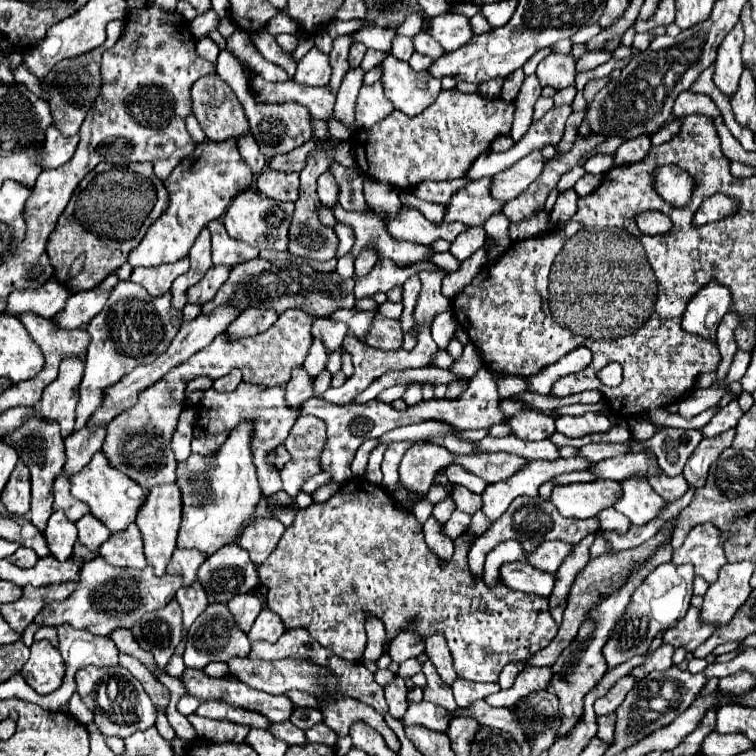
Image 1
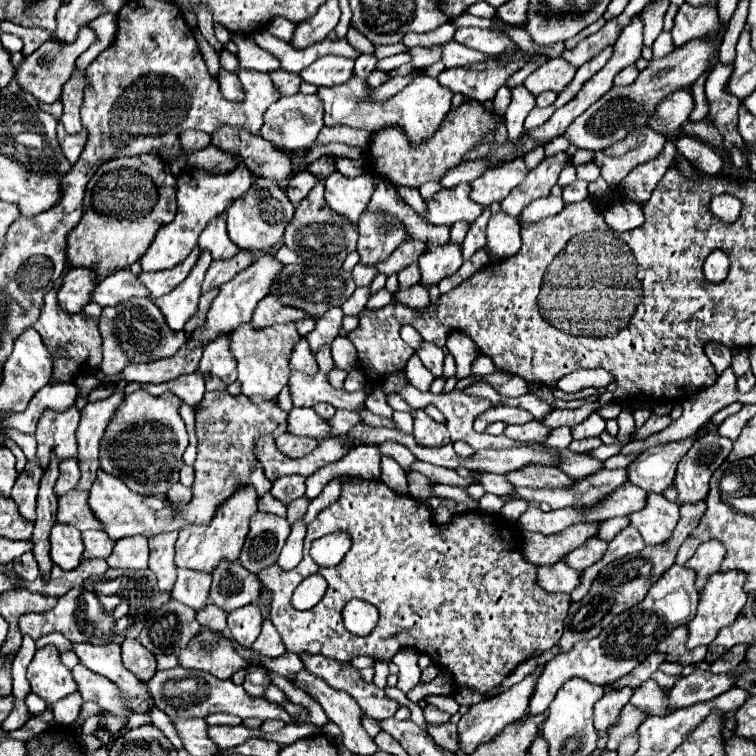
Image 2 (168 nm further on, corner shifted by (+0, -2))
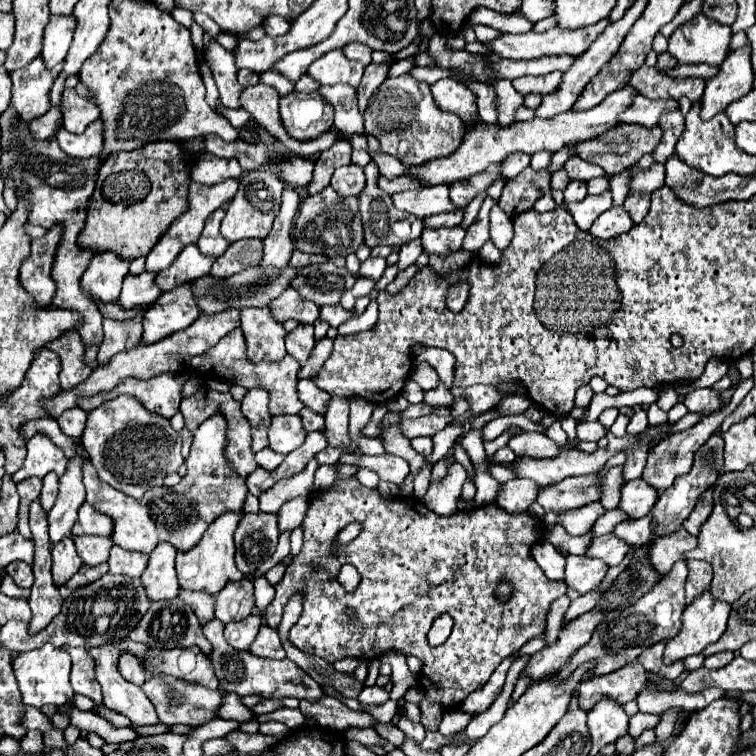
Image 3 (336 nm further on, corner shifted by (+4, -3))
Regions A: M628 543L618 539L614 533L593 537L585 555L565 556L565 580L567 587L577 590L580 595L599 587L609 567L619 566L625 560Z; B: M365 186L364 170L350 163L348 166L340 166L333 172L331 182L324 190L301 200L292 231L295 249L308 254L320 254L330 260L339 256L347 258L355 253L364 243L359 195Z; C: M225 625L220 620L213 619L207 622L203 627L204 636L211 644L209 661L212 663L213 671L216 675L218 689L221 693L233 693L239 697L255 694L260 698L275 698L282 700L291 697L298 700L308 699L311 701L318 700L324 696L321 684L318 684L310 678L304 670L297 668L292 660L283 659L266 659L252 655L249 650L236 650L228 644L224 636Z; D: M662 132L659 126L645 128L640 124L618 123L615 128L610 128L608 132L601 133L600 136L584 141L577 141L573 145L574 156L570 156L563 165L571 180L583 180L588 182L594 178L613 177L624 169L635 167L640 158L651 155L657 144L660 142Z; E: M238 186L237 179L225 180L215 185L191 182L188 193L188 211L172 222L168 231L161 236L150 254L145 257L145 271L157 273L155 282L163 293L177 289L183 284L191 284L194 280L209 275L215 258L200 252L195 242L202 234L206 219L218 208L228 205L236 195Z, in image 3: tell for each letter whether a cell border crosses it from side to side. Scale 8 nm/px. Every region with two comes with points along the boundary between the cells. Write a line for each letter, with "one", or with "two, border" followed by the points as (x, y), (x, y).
A: two, border (585, 555), (598, 557), (609, 566)
B: two, border (329, 185), (341, 195), (358, 195)
C: one
D: two, border (575, 155), (590, 163), (599, 165), (610, 176)
E: two, border (194, 243), (190, 243), (170, 265), (157, 273)

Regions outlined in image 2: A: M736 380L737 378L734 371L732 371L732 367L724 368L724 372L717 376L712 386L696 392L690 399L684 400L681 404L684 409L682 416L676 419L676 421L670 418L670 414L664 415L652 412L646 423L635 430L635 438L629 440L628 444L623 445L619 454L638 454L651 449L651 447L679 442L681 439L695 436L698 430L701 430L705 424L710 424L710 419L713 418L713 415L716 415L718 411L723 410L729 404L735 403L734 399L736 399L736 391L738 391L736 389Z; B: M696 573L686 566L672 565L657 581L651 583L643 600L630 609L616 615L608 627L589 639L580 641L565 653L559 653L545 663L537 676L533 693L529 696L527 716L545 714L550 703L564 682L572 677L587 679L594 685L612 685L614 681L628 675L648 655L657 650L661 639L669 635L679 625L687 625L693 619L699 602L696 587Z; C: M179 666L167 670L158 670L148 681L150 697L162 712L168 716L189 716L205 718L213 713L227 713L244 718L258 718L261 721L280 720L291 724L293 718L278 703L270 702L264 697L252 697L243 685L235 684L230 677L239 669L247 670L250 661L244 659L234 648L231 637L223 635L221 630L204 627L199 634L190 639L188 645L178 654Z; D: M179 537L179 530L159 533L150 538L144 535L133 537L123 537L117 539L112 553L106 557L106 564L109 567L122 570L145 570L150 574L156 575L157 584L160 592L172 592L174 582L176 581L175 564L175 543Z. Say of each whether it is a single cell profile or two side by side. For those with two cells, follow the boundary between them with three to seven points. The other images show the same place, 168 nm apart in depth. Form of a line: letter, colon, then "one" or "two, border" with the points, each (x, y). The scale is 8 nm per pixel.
A: two, border (673, 420), (661, 430), (643, 438), (635, 438)
B: one
C: two, border (179, 666), (203, 670), (218, 678), (229, 679)
D: two, border (147, 538), (148, 554), (148, 570)

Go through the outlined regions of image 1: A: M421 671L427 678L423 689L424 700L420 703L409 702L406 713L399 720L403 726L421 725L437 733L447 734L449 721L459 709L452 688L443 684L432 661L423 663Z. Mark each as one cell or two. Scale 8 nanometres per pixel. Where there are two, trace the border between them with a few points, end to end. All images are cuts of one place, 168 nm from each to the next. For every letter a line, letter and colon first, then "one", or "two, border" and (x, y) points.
A: two, border (424, 700), (428, 700), (453, 713)

